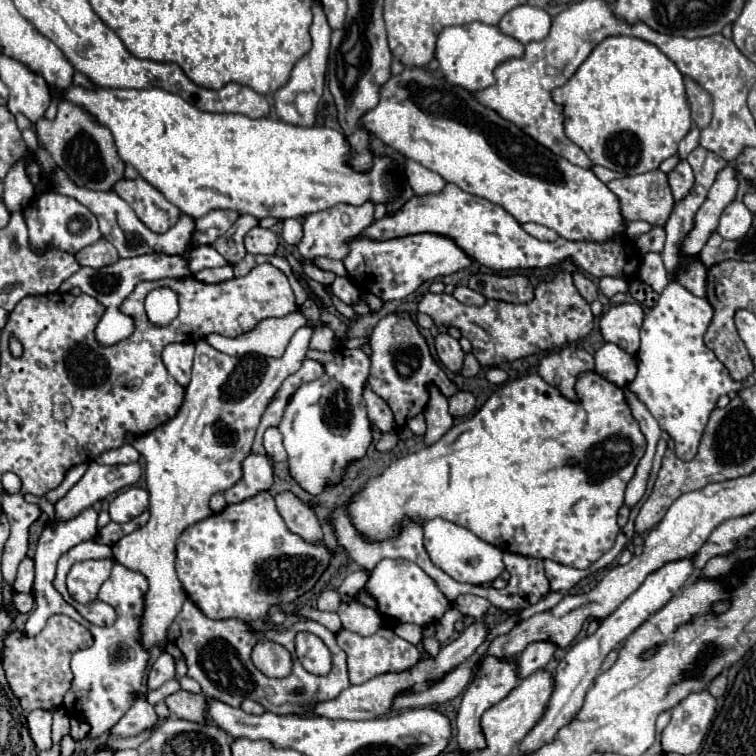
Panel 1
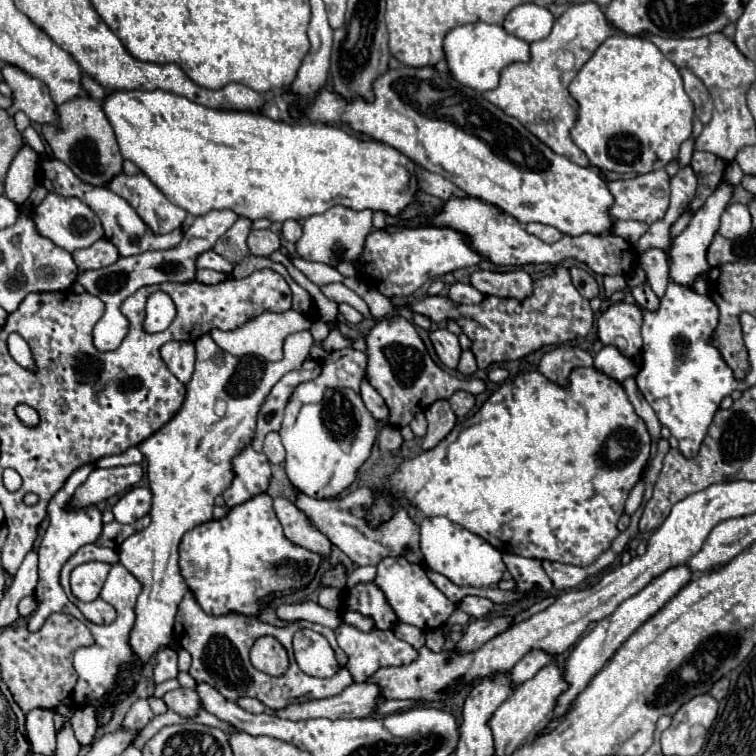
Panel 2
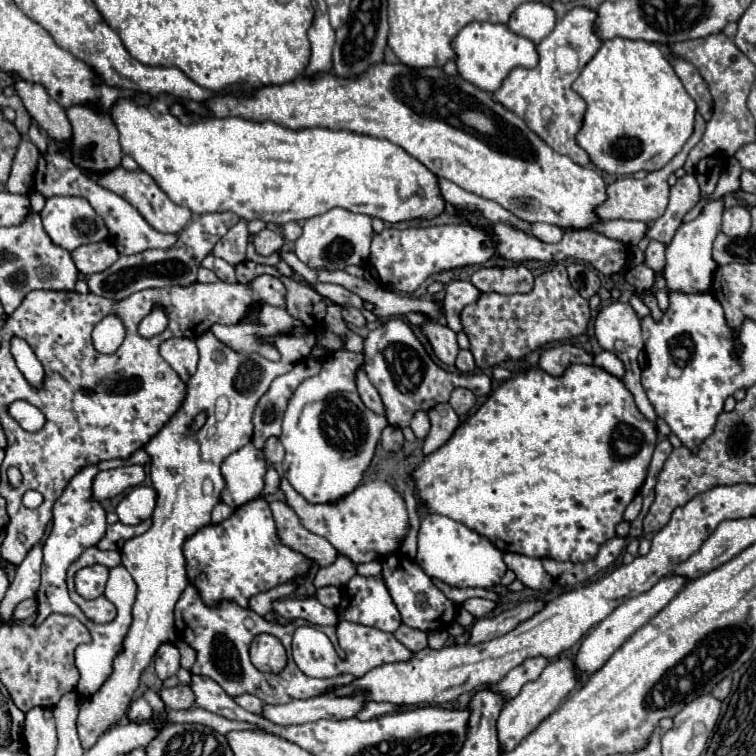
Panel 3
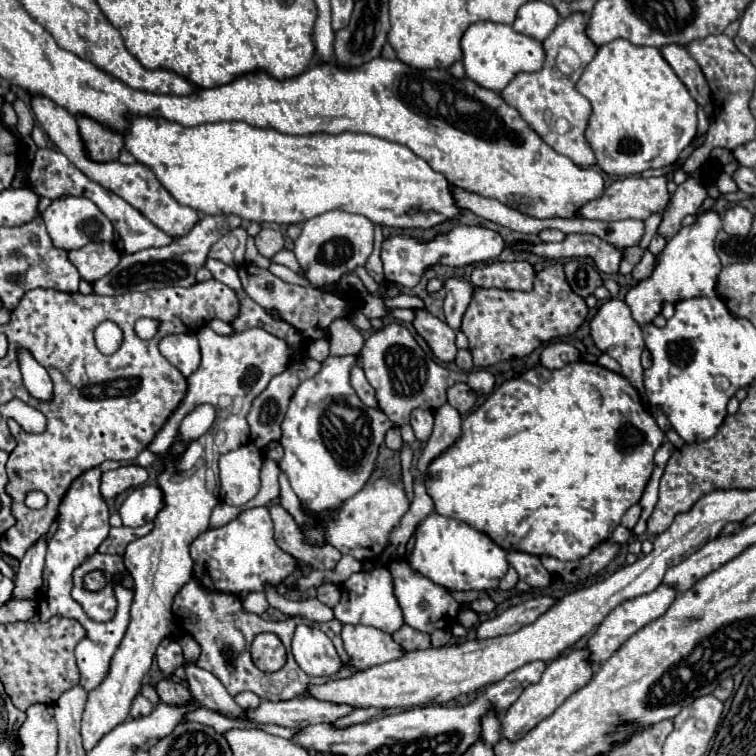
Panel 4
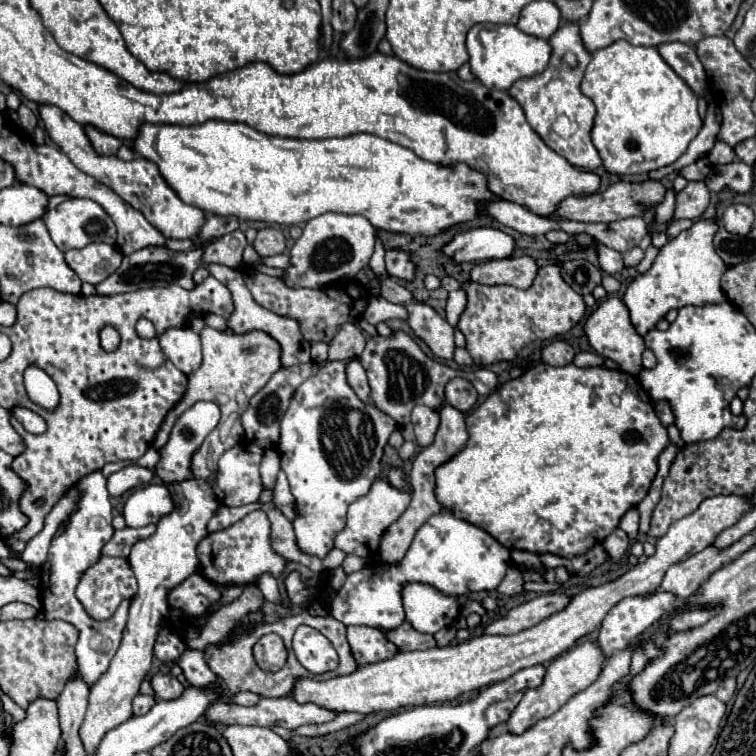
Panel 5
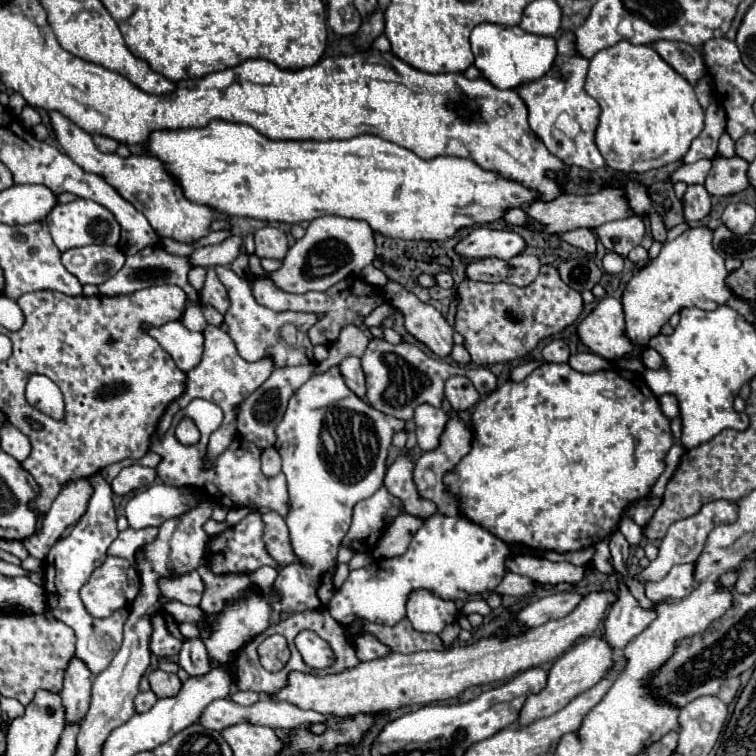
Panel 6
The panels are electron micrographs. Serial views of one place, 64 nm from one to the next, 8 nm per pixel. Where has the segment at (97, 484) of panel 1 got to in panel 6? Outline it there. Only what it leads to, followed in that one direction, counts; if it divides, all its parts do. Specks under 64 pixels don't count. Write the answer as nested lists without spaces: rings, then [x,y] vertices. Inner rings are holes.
[[[132,464],[128,468],[124,468],[116,480],[112,482],[112,490],[120,496],[124,494],[130,494],[134,490],[140,490],[144,486],[150,486],[154,484],[156,480],[156,470],[154,468],[146,468],[146,466],[140,466],[140,464]]]

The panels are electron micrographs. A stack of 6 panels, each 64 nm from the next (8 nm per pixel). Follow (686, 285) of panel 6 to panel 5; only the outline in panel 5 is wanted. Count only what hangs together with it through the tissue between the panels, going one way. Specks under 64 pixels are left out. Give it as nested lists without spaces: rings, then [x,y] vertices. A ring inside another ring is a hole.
[[[698,220],[690,230],[680,232],[676,238],[668,240],[652,268],[630,282],[624,292],[624,304],[630,310],[632,326],[640,336],[646,336],[656,324],[672,310],[680,306],[706,306],[720,304],[726,300],[726,294],[720,286],[720,278],[726,272],[724,260],[714,250],[714,234],[718,226],[714,220]]]

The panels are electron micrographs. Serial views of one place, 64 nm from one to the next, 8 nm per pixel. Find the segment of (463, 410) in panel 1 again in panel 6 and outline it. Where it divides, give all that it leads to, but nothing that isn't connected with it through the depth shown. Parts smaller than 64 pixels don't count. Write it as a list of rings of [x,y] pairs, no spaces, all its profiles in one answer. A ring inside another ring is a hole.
[[[452,376],[446,380],[446,398],[454,410],[472,410],[480,394],[466,376]]]

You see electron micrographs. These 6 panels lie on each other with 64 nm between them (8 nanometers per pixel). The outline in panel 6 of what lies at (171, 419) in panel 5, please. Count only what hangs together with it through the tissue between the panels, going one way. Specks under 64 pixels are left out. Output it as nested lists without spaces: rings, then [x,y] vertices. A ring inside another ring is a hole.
[[[206,326],[204,328],[204,354],[202,360],[196,368],[192,368],[188,372],[188,382],[186,382],[186,390],[180,398],[176,398],[164,412],[164,416],[160,418],[158,424],[158,434],[162,436],[168,428],[170,428],[170,420],[172,416],[186,408],[190,400],[194,398],[204,398],[204,400],[212,400],[212,394],[216,390],[222,390],[226,394],[226,400],[244,400],[248,394],[252,394],[272,372],[272,360],[260,360],[256,364],[248,364],[246,360],[242,360],[236,352],[236,346],[232,342],[232,338],[228,336],[228,332],[222,326]]]

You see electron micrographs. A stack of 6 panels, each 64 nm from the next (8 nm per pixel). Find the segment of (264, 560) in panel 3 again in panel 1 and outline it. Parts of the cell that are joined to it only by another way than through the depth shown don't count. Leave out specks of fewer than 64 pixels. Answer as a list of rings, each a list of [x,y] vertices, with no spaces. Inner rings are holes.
[[[260,492],[240,504],[226,506],[220,514],[212,514],[202,522],[186,528],[176,544],[176,572],[192,602],[208,618],[240,618],[254,622],[264,616],[270,606],[280,606],[296,600],[308,592],[326,570],[330,552],[326,546],[304,544],[300,536],[288,532],[282,516],[274,506],[274,498],[268,492]]]

